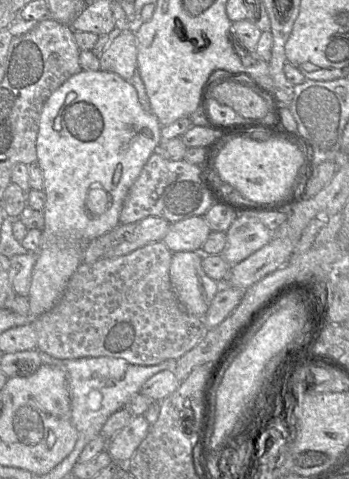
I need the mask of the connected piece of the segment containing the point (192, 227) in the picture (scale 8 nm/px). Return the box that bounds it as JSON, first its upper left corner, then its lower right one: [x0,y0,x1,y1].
[162,216,212,252]

